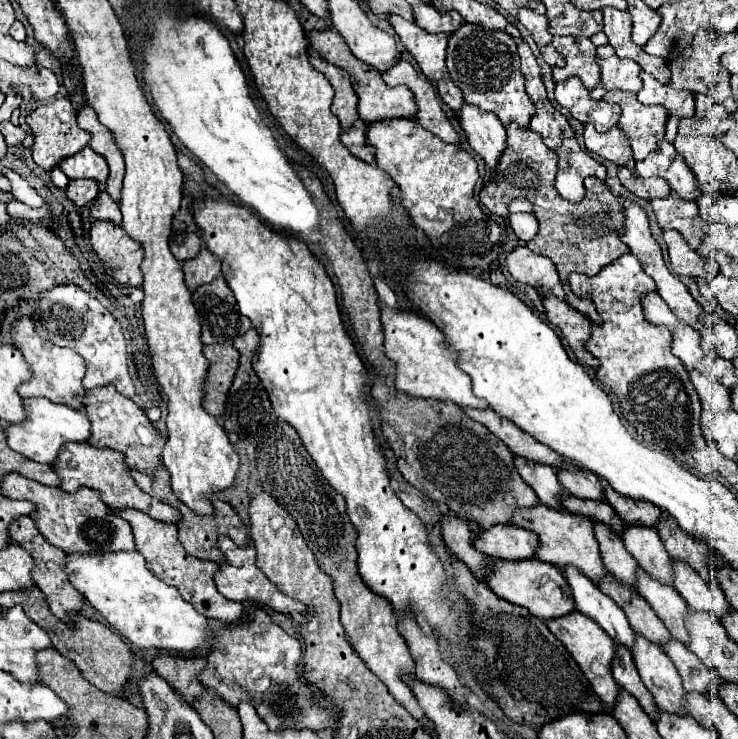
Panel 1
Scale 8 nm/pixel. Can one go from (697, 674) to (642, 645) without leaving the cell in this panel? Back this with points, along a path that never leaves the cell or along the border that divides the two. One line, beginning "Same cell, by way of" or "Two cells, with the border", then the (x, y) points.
Two cells, with the border (663, 647), (664, 652), (666, 652), (672, 664), (676, 667), (686, 693)

